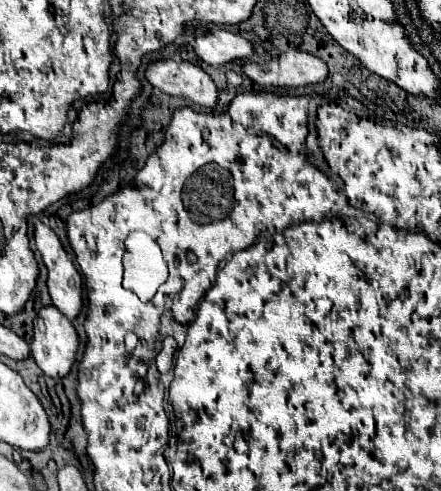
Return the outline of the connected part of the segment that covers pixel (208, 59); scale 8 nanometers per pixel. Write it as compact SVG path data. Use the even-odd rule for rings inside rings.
M215 29L213 33L209 33L209 31L199 31L197 33L195 53L197 53L197 57L201 57L209 65L225 65L225 63L231 63L231 61L237 61L237 59L251 57L253 47L251 47L251 43L247 39L243 39L237 33L231 33L231 31L225 31L225 29Z

